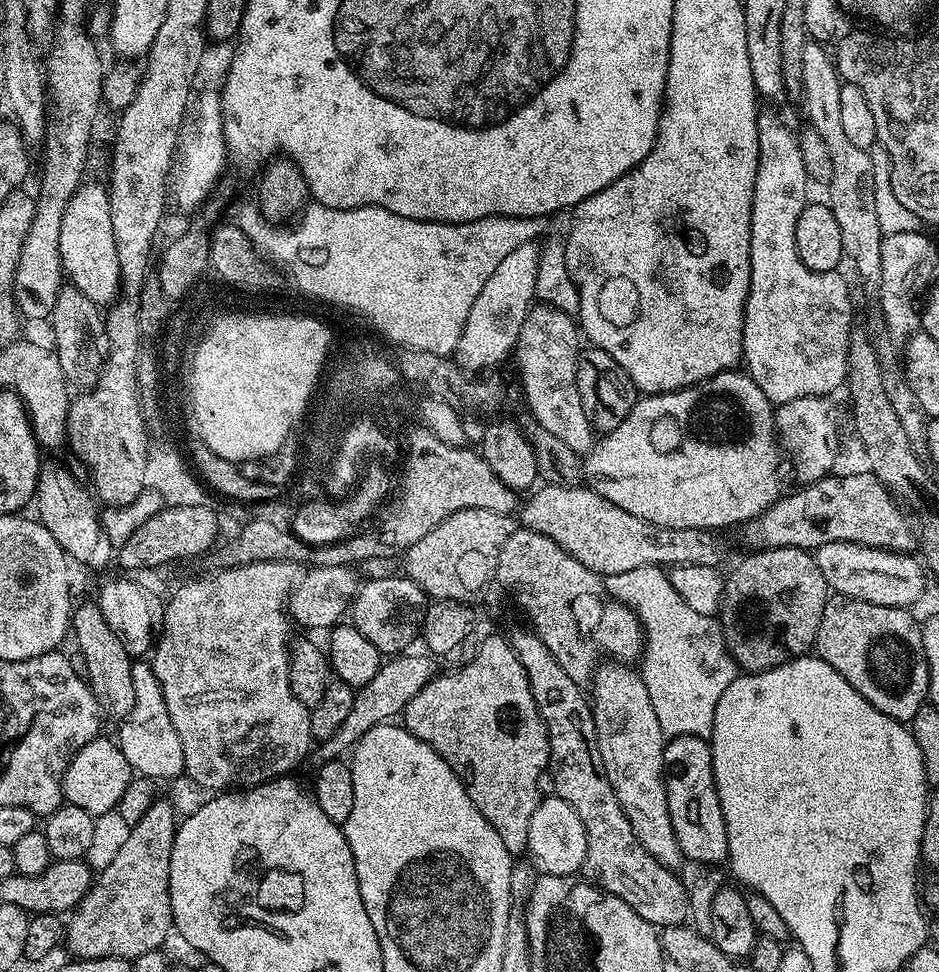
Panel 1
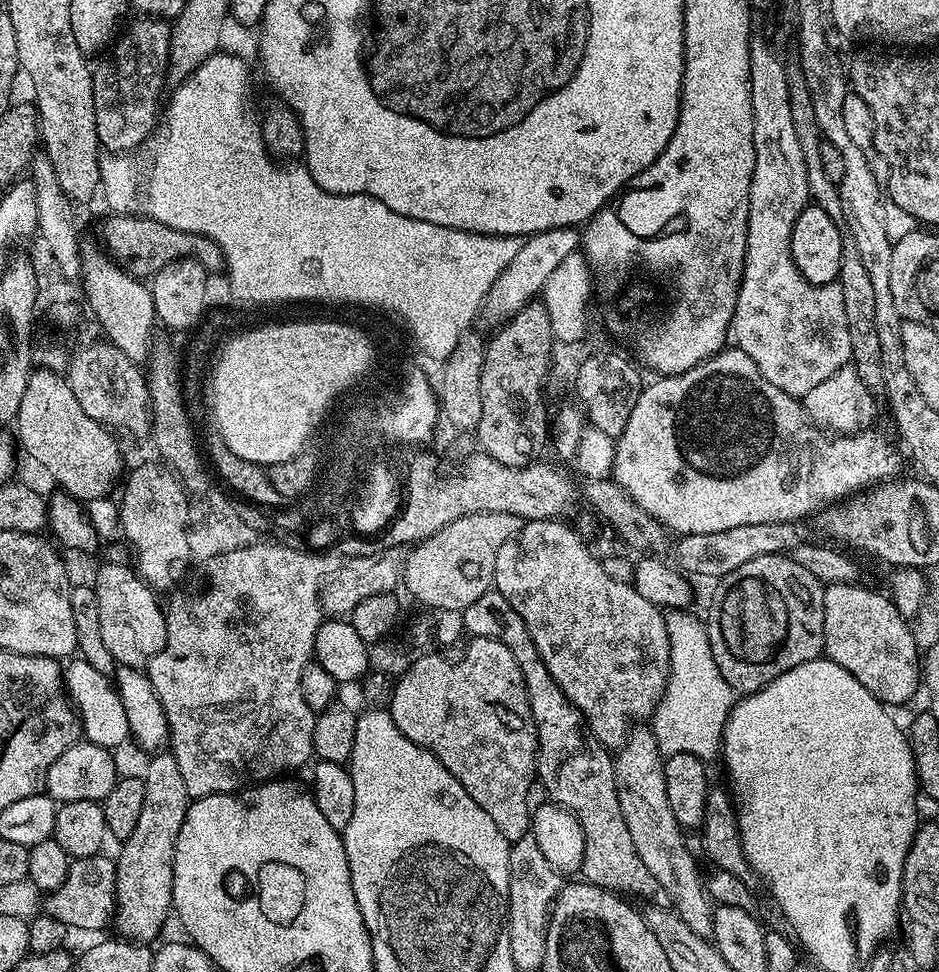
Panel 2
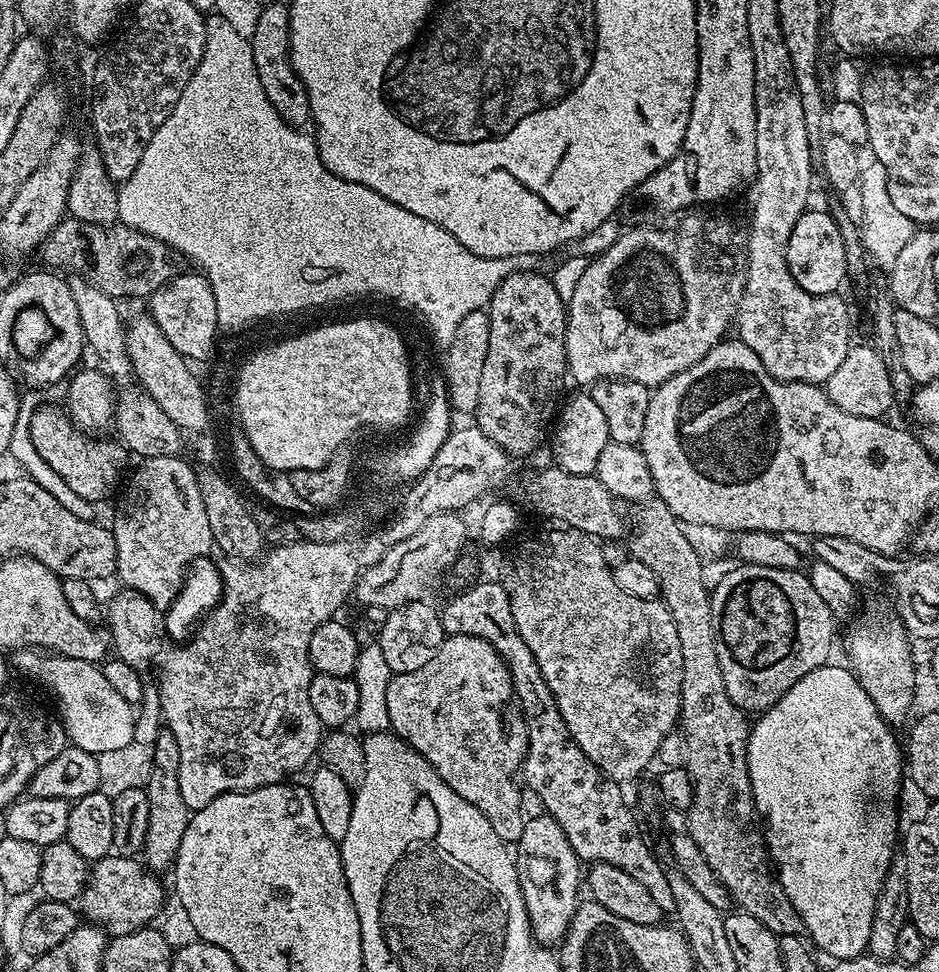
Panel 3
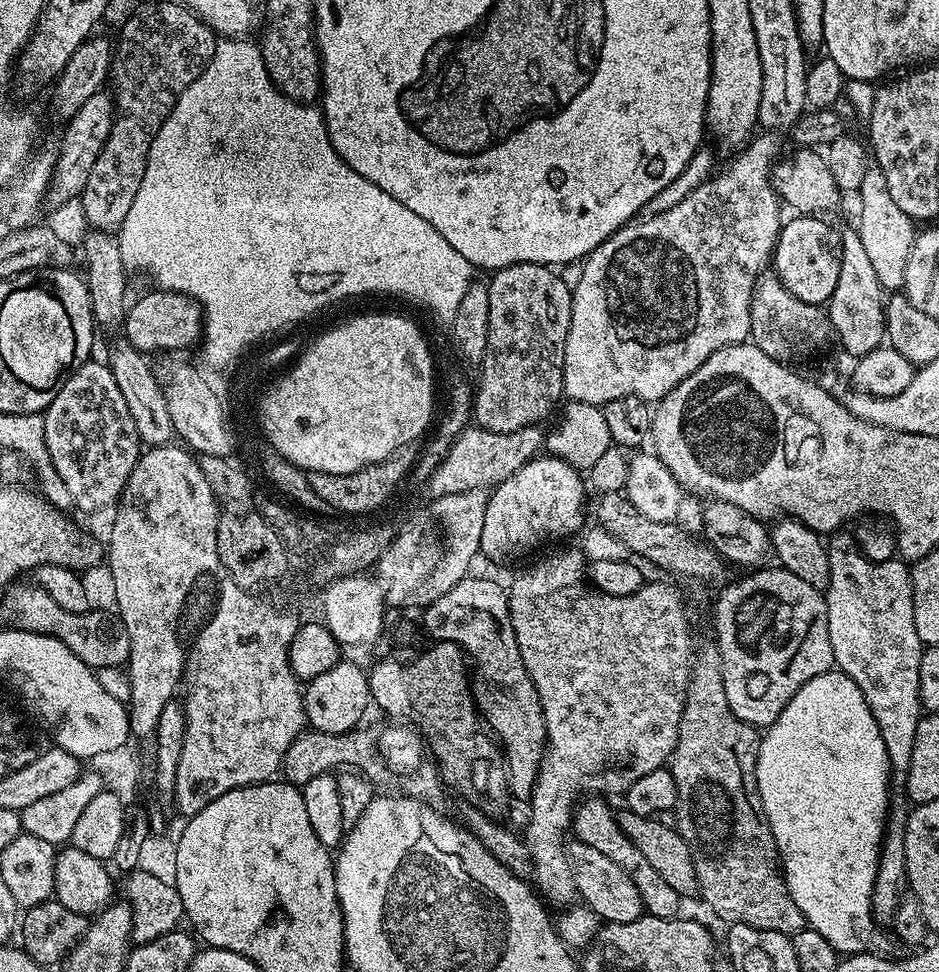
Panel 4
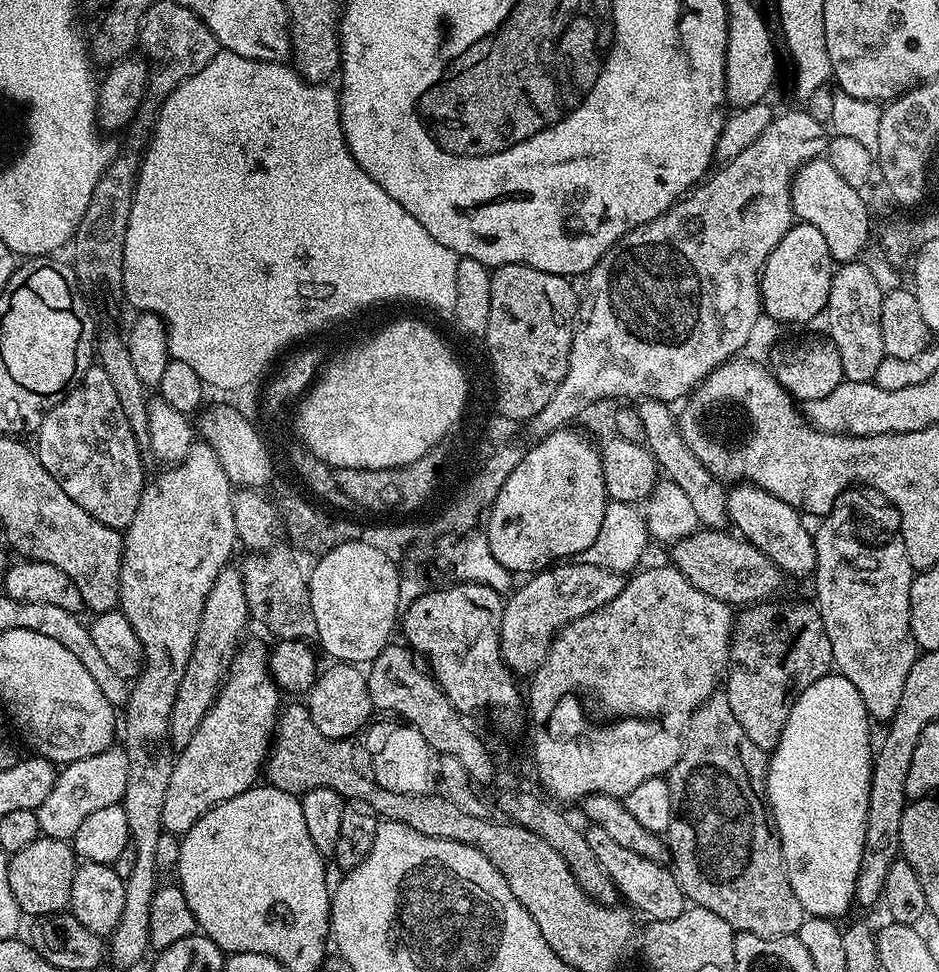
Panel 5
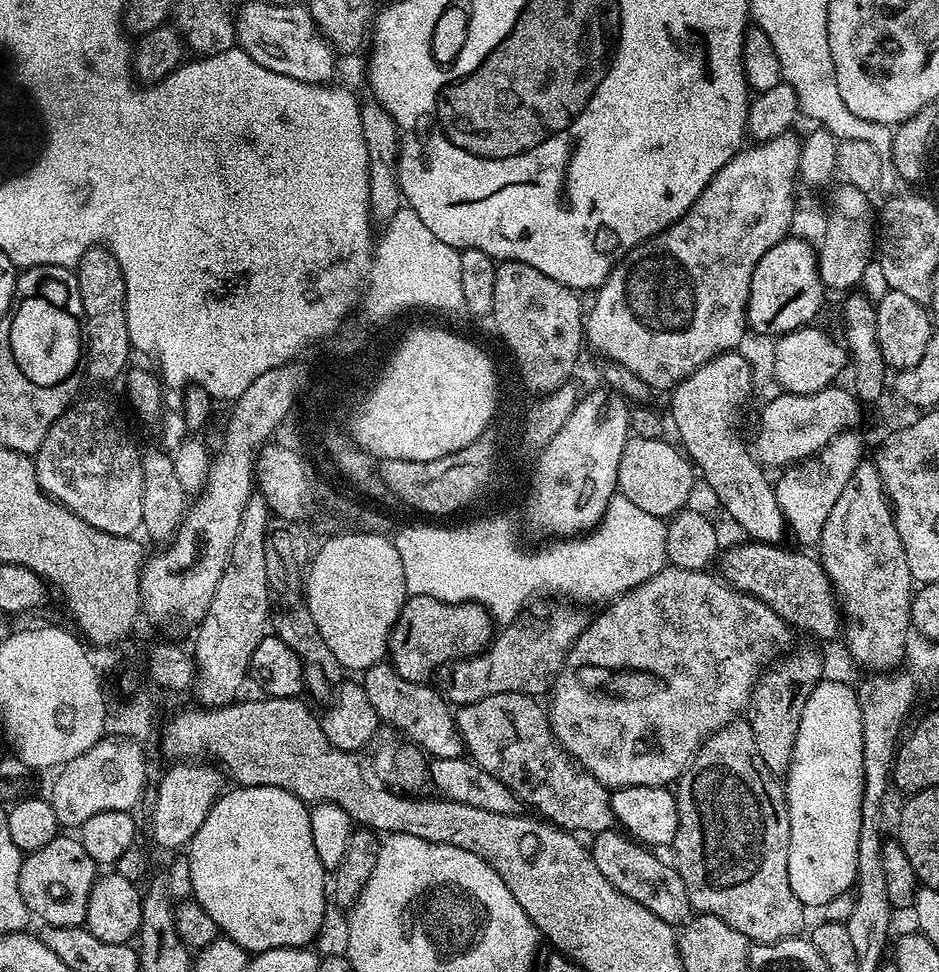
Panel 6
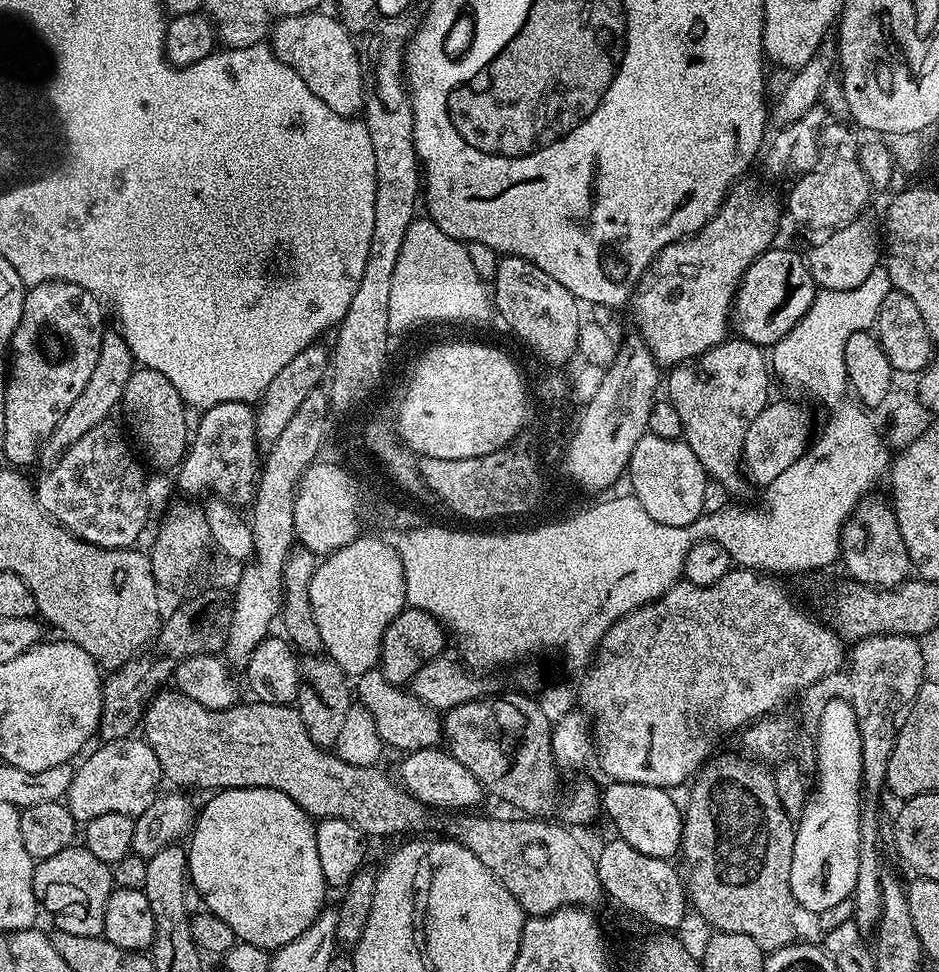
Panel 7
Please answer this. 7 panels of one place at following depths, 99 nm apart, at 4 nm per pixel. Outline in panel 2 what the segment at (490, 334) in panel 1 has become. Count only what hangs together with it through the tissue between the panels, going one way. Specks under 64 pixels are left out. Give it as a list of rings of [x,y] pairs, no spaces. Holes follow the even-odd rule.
[[[555,228],[527,237],[514,262],[510,262],[510,266],[506,266],[498,282],[490,286],[490,294],[484,299],[483,319],[486,318],[493,323],[492,325],[499,326],[514,314],[518,314],[518,310],[533,303],[534,298],[543,293],[546,278],[550,278],[551,272],[558,267],[558,262],[570,258],[570,254],[577,252],[581,244],[582,236],[576,228]]]

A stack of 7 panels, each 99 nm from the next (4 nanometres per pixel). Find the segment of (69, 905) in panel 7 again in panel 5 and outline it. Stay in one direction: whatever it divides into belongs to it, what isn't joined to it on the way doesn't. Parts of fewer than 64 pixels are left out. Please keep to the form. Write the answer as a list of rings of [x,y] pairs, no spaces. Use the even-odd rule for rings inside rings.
[[[39,836],[22,850],[13,853],[9,857],[7,877],[21,913],[35,918],[63,911],[68,905],[70,886],[73,885],[77,867],[78,857],[71,845],[49,836]]]

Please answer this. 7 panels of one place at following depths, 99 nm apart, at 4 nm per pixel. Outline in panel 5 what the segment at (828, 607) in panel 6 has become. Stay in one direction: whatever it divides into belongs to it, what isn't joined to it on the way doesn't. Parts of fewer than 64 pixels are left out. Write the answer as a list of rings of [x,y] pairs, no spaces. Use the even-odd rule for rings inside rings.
[[[697,530],[671,545],[671,563],[702,594],[733,606],[759,604],[773,599],[786,581],[785,573],[749,540],[728,530]]]

